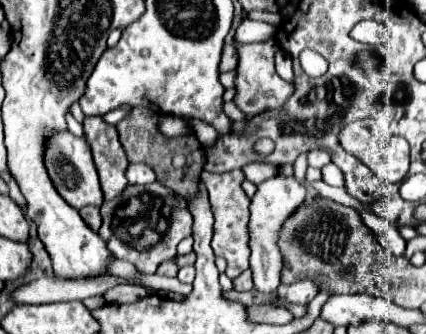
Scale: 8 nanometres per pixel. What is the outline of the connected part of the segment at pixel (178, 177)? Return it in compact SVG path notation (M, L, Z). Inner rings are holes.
M133 108L131 114L117 124L121 146L127 154L127 160L131 164L143 162L151 166L157 174L157 180L173 190L175 194L181 194L187 202L191 202L199 192L199 174L205 166L205 150L201 142L195 136L179 136L179 138L165 138L157 132L157 114L149 108ZM175 156L183 156L181 162L175 160Z

